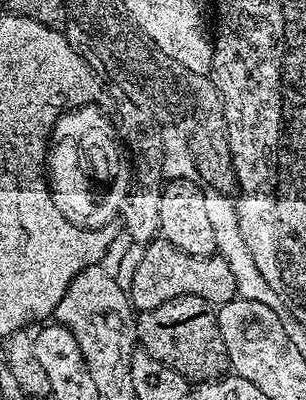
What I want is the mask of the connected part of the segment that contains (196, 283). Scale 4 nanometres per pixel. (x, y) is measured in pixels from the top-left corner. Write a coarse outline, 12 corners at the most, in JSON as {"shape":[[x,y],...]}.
{"shape":[[145,244],[128,294],[135,312],[181,295],[235,298],[220,254]]}

